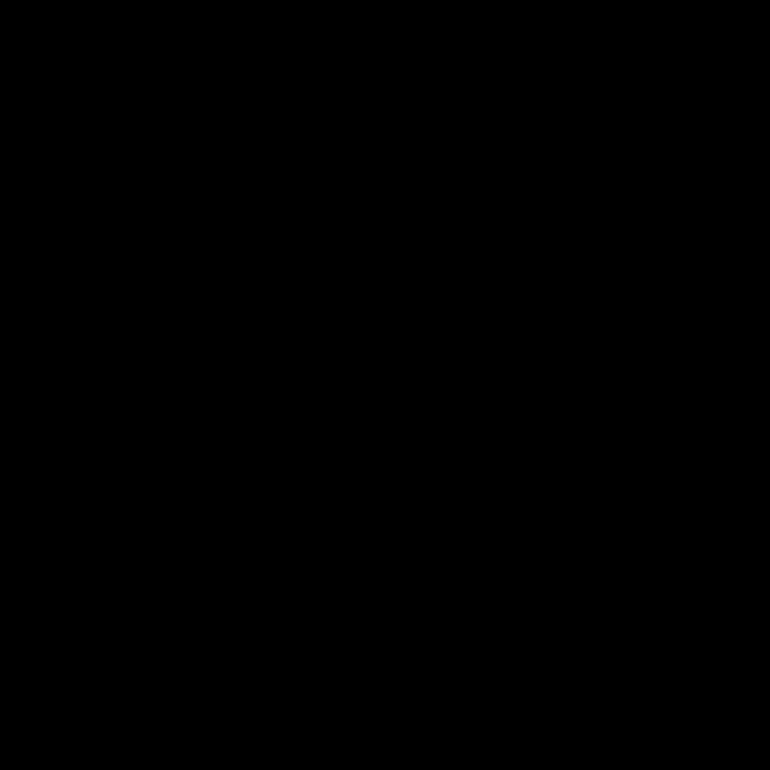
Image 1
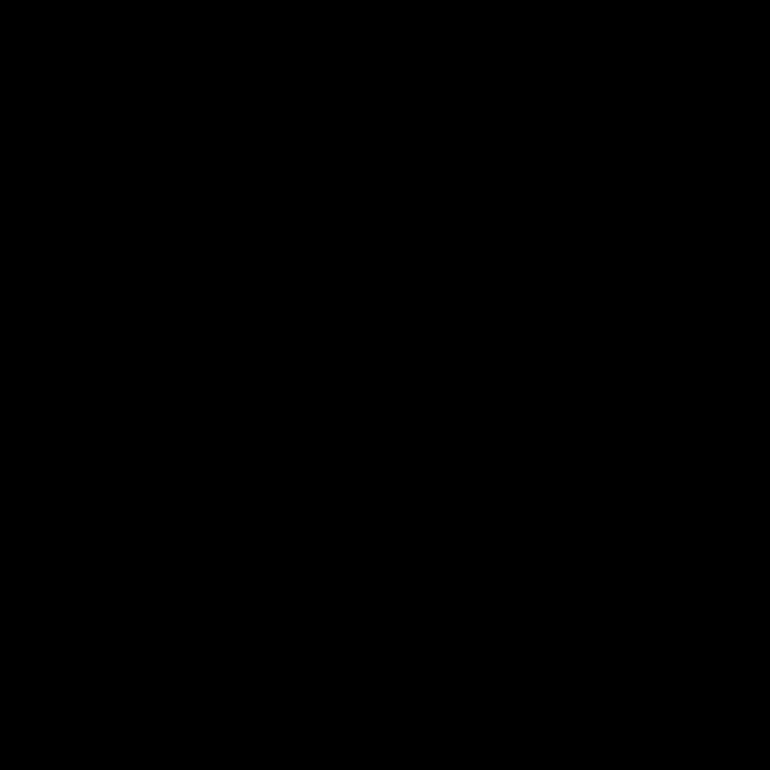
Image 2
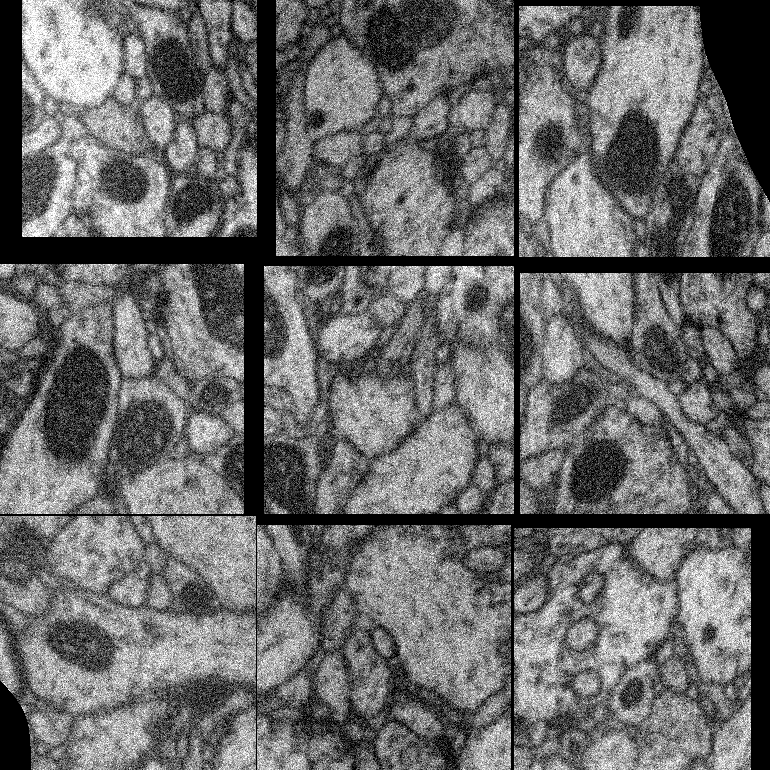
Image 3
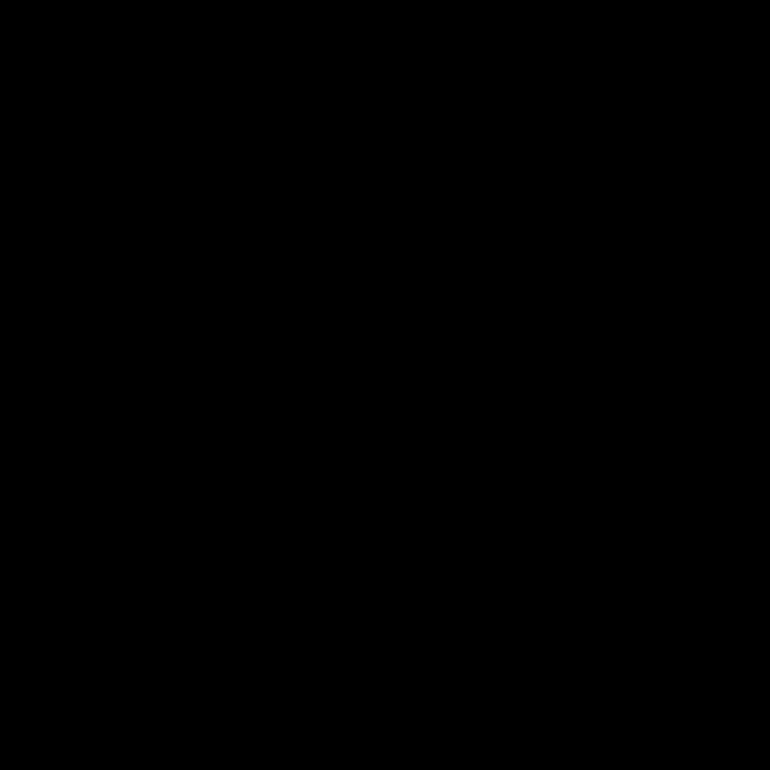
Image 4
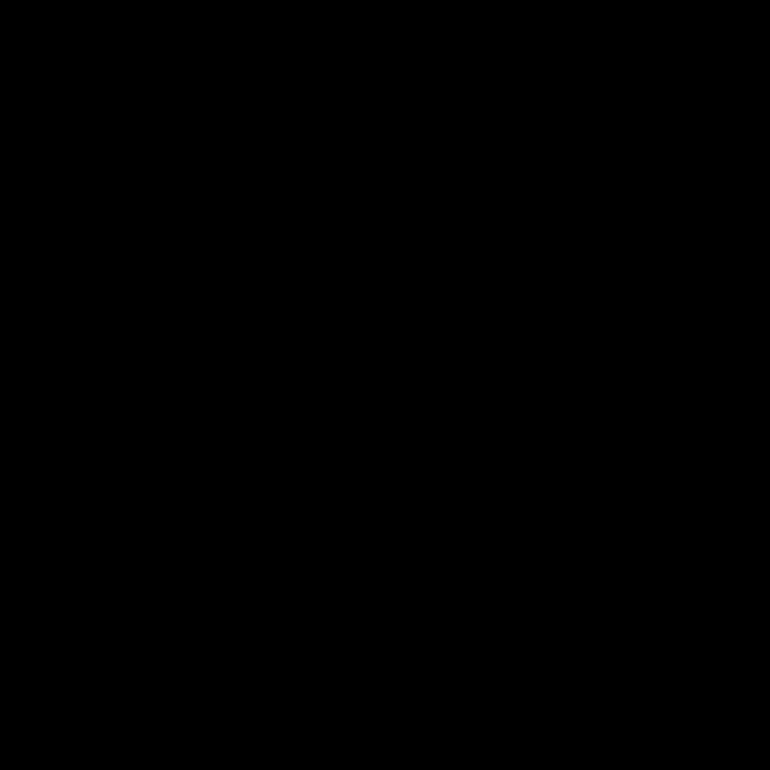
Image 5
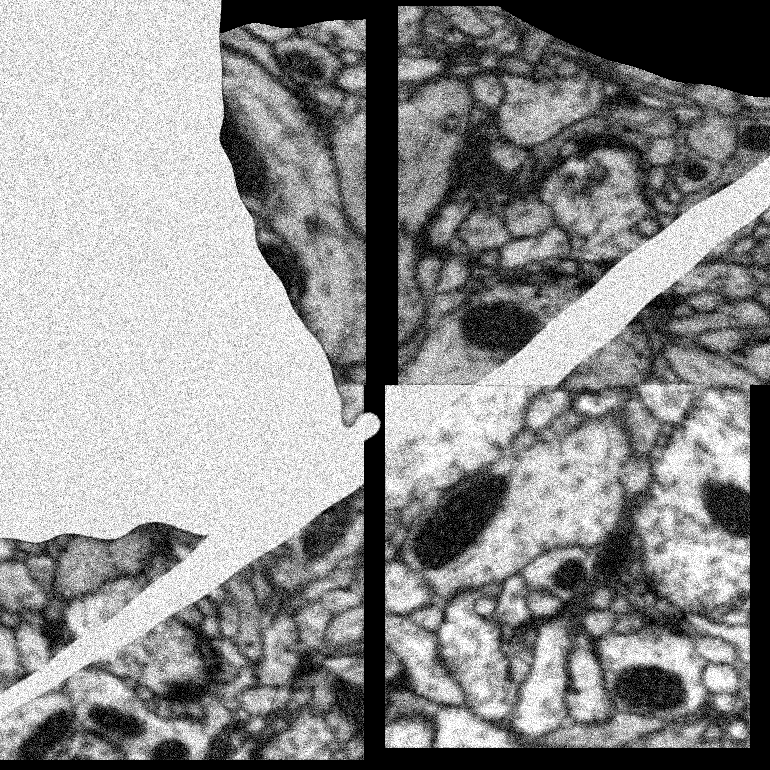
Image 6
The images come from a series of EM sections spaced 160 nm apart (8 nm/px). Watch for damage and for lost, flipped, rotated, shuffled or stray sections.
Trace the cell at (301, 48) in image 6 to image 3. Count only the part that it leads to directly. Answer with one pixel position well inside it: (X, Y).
(698, 408)

